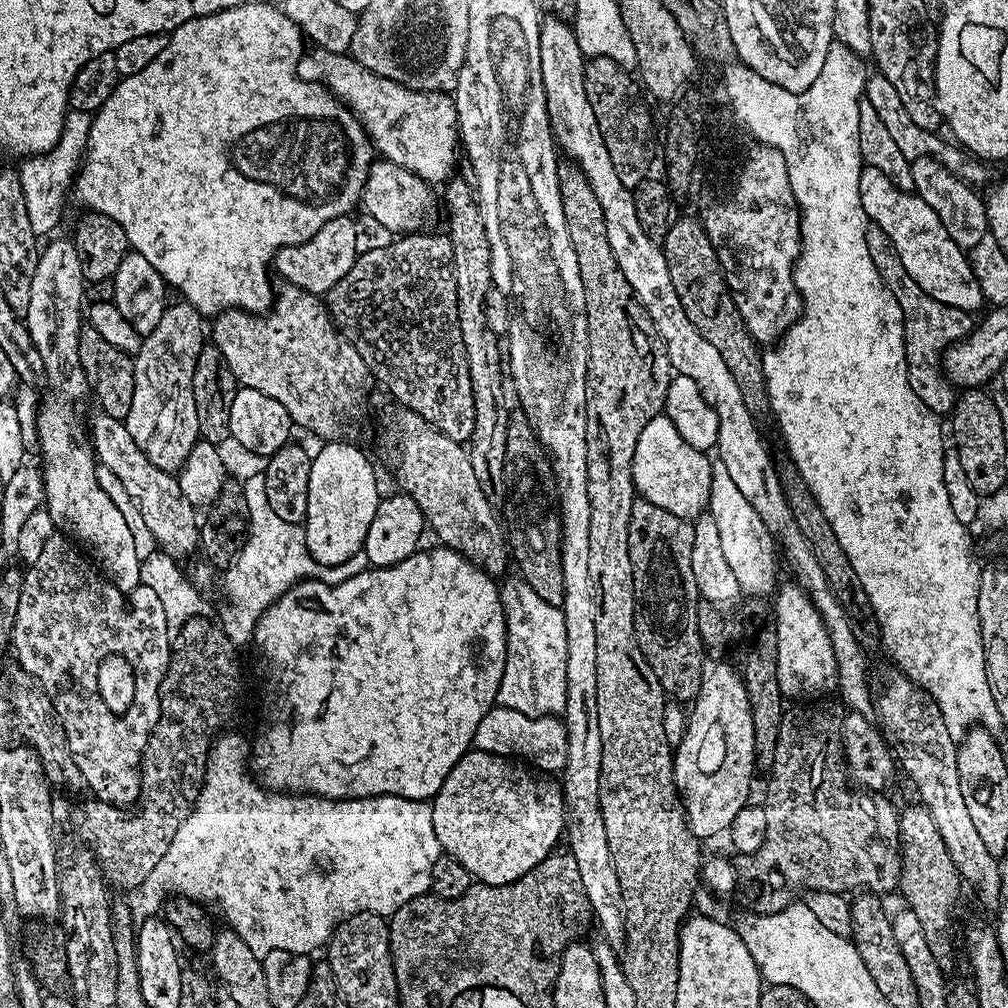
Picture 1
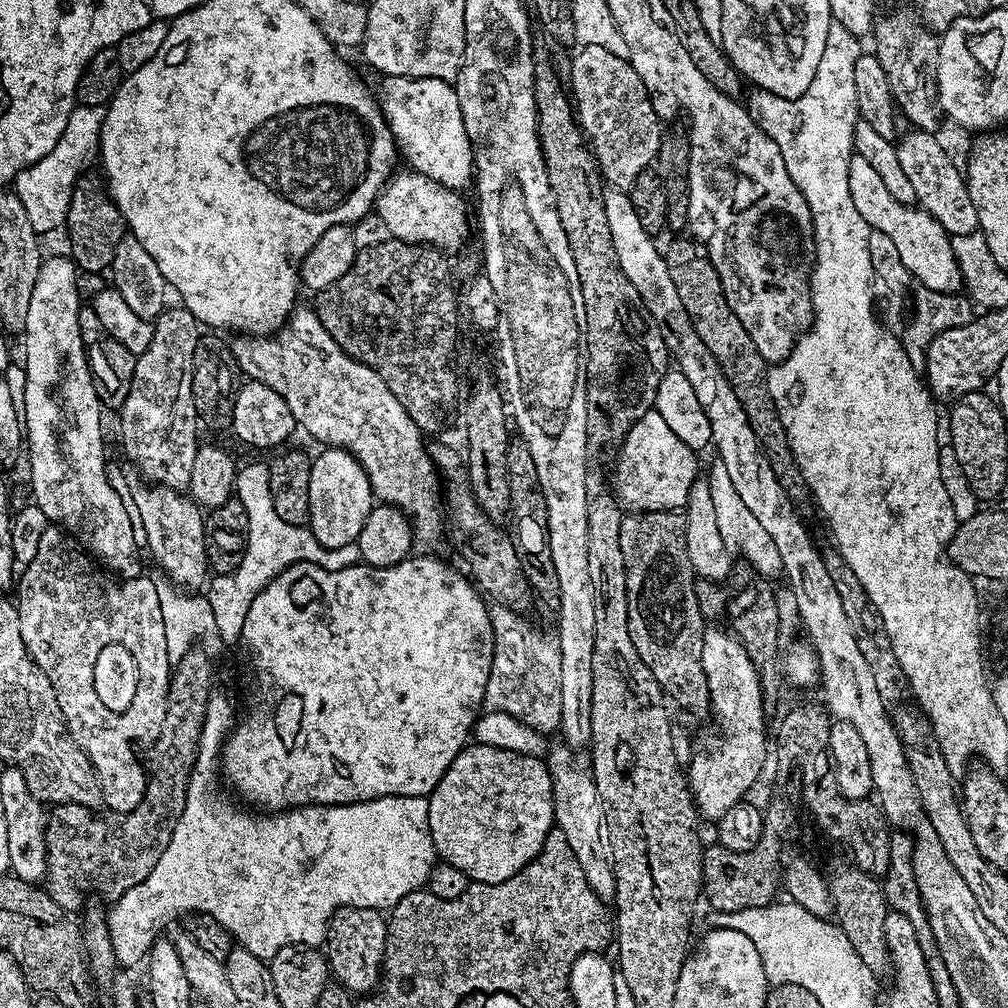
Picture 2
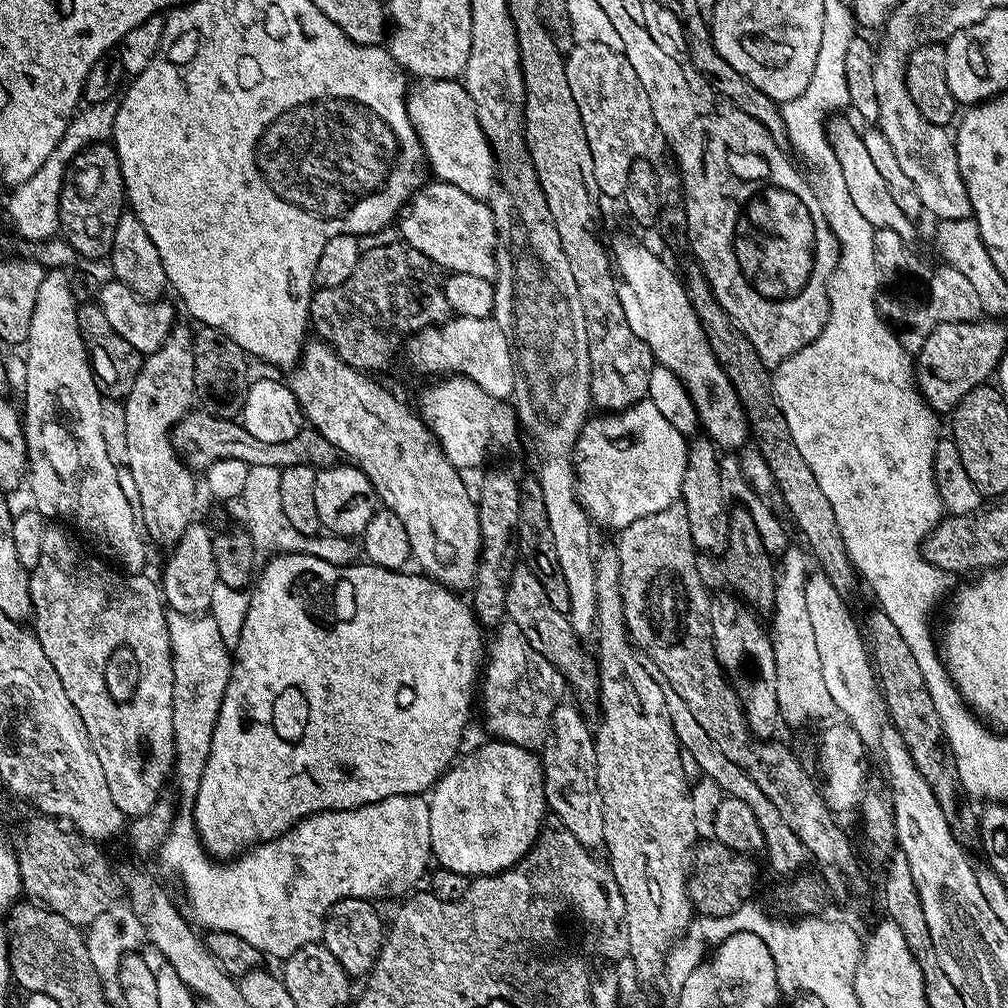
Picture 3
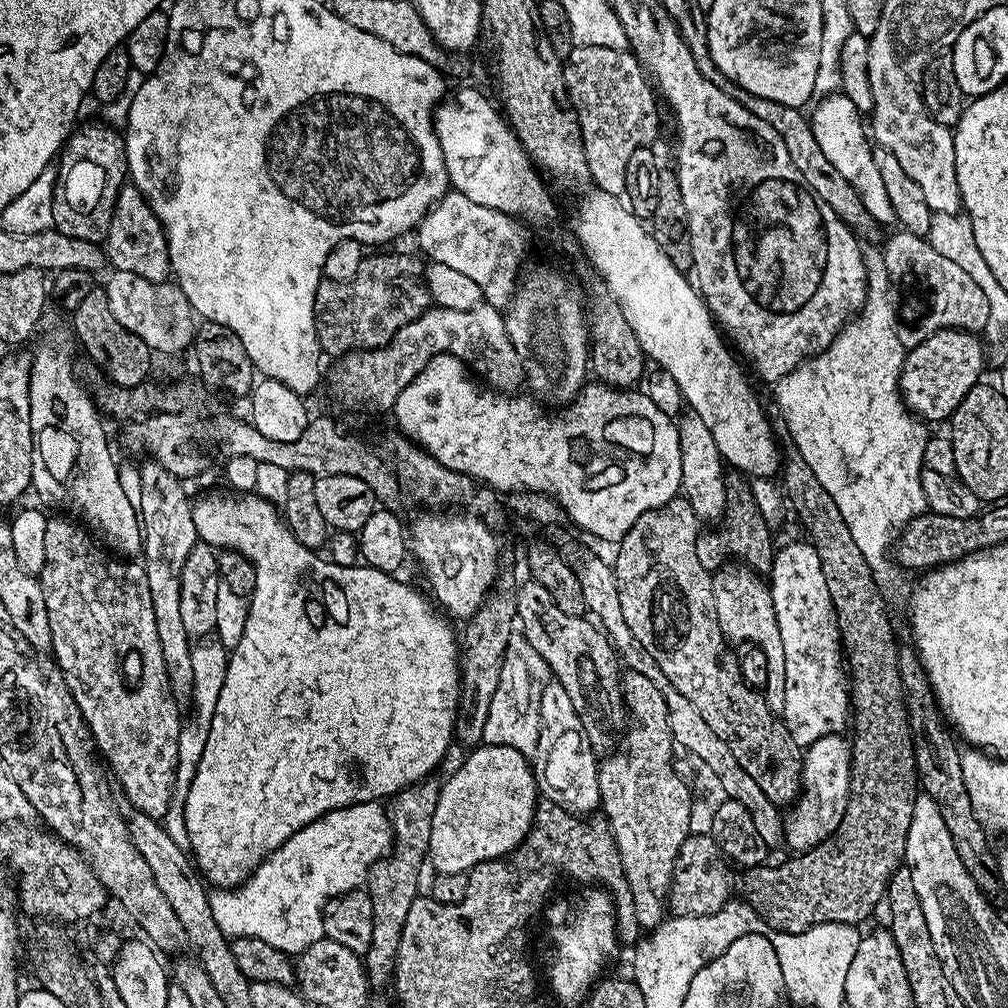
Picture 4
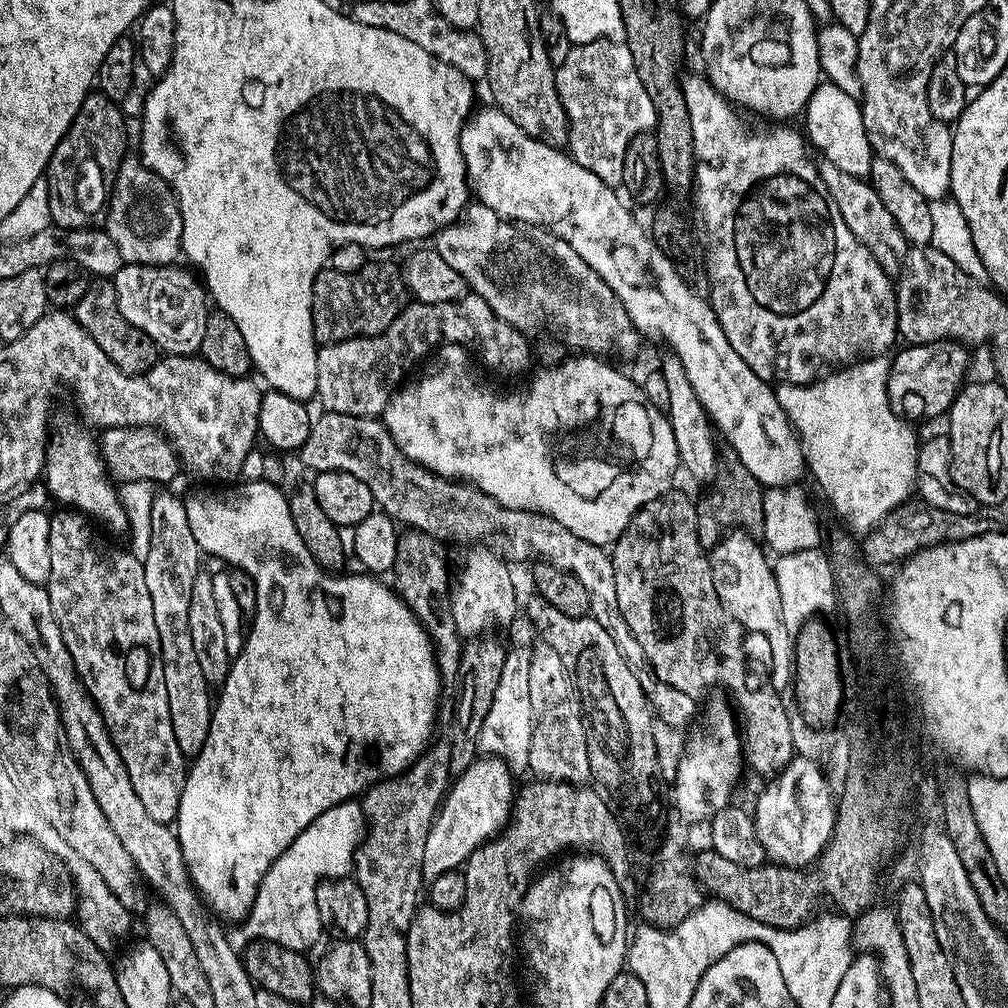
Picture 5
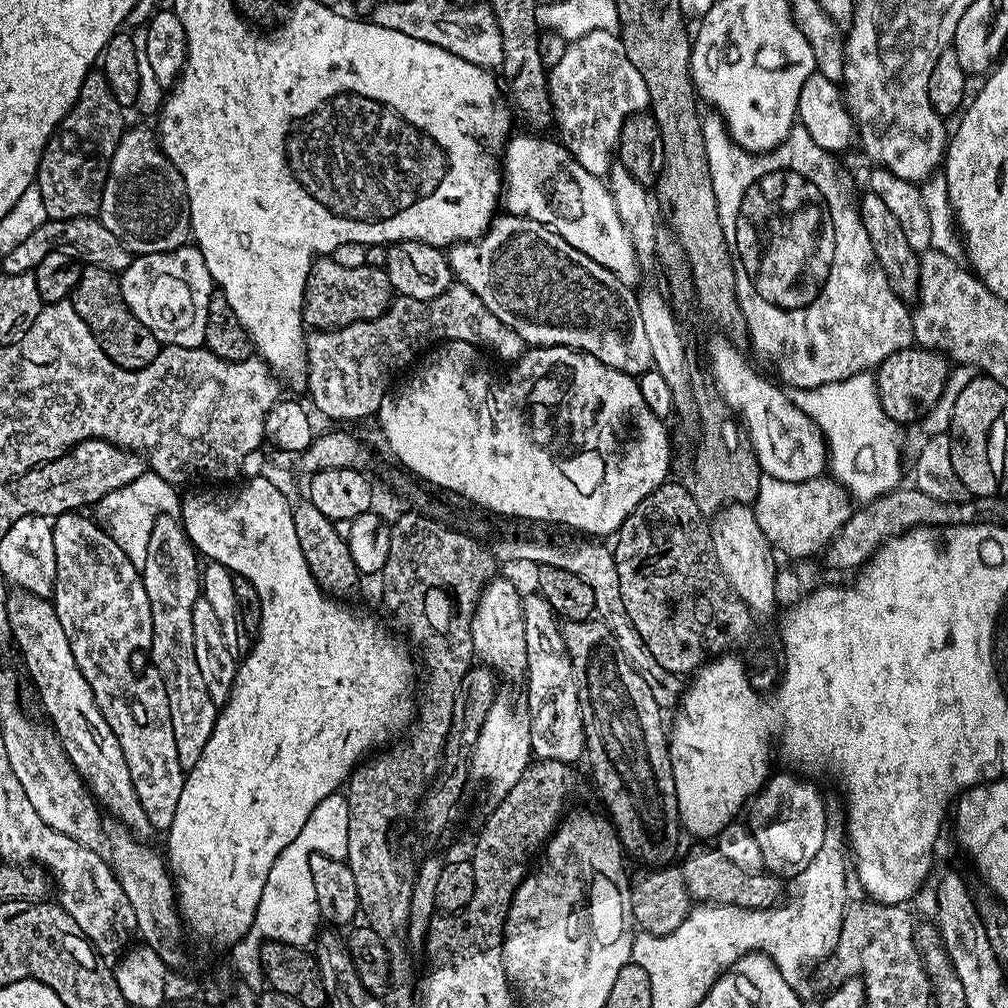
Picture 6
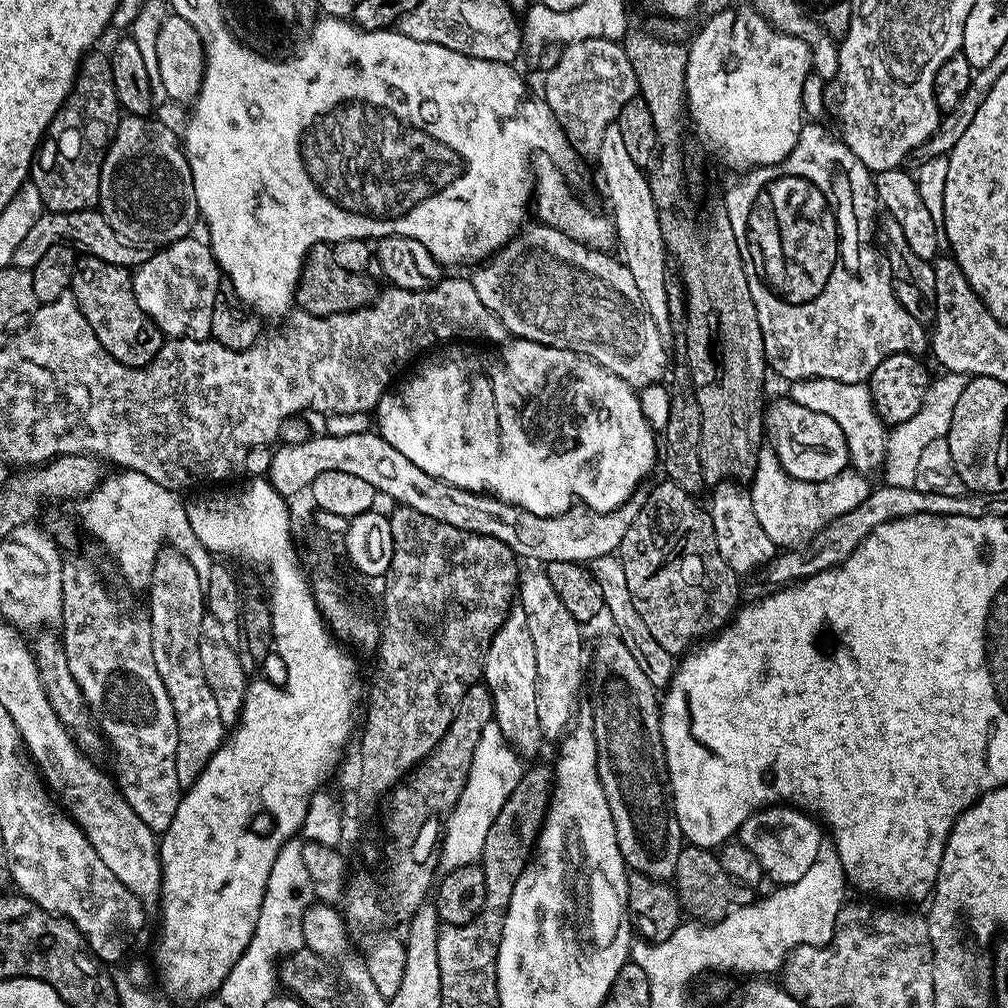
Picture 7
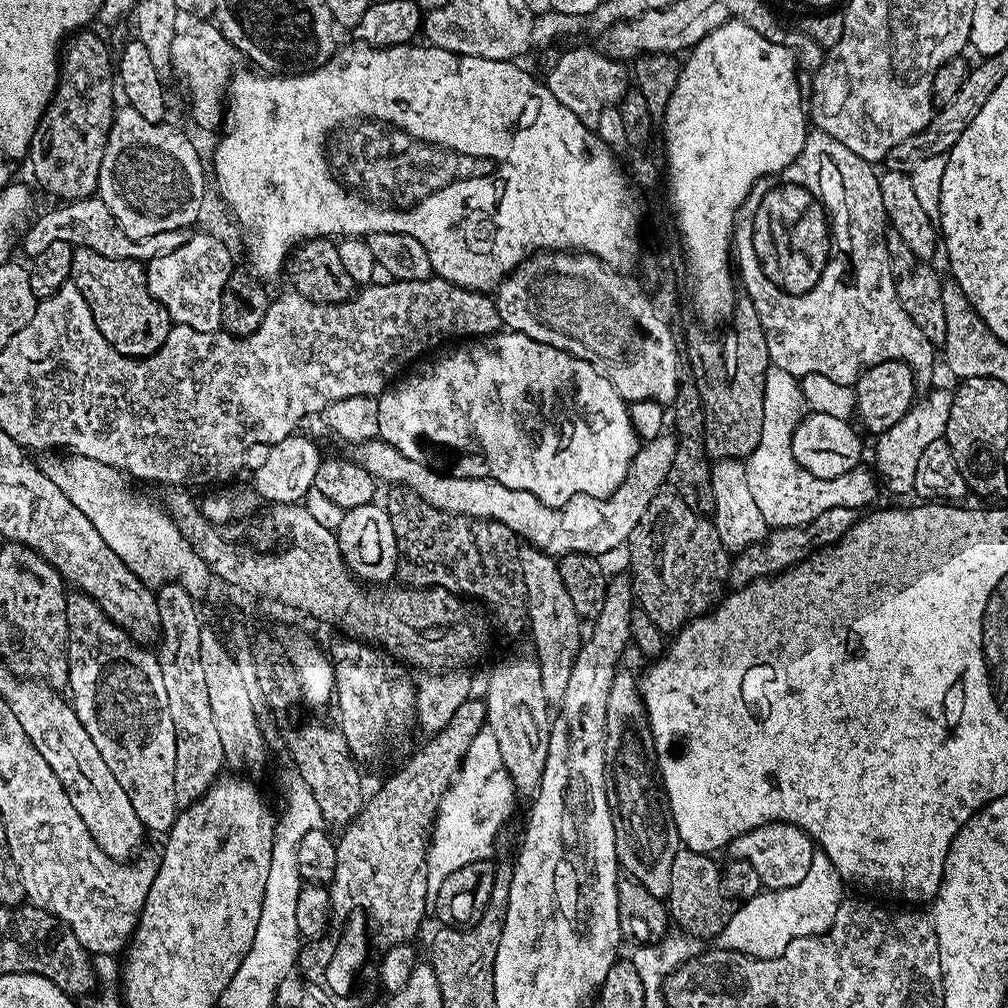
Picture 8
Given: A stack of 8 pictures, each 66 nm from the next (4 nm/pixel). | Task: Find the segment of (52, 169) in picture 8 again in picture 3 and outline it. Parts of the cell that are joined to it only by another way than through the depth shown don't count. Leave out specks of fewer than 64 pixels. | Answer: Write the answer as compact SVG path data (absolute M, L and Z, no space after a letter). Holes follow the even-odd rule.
M92 143L69 162L65 170L64 185L60 196L60 229L63 239L73 247L77 257L88 260L100 260L111 257L114 246L114 229L118 227L118 218L126 211L126 193L124 179L118 162L118 154L111 143Z

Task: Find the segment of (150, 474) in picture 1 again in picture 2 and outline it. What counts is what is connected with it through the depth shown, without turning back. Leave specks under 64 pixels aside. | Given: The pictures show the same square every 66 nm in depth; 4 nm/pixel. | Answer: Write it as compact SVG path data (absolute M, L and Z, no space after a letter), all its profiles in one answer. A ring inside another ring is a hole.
M125 471L129 484L131 507L142 518L148 539L147 551L160 563L159 571L180 590L200 590L210 576L207 562L206 538L204 537L205 513L195 500L183 491L153 486L145 482L140 472Z

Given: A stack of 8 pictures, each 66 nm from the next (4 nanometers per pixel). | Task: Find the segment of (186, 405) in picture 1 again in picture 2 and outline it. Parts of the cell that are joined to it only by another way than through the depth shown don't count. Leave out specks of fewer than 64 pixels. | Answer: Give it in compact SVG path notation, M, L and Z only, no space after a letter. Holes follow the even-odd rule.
M182 306L175 307L167 307L156 317L152 340L146 352L137 355L134 378L131 379L126 402L119 409L118 416L124 452L134 462L133 467L140 472L141 477L157 487L184 492L188 489L191 471L194 470L194 459L197 458L200 447L200 424L193 402L192 380L194 349L202 335L202 328L188 310Z

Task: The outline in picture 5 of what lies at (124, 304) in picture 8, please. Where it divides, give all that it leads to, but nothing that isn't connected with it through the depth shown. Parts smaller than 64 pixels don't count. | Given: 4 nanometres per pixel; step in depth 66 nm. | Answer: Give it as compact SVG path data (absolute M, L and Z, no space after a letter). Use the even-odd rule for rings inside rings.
M93 279L86 294L82 294L82 298L77 302L74 315L76 321L86 330L86 334L94 338L102 352L126 375L136 376L156 365L158 349L155 342L142 329L135 328L122 316L115 300L115 286L111 279Z

